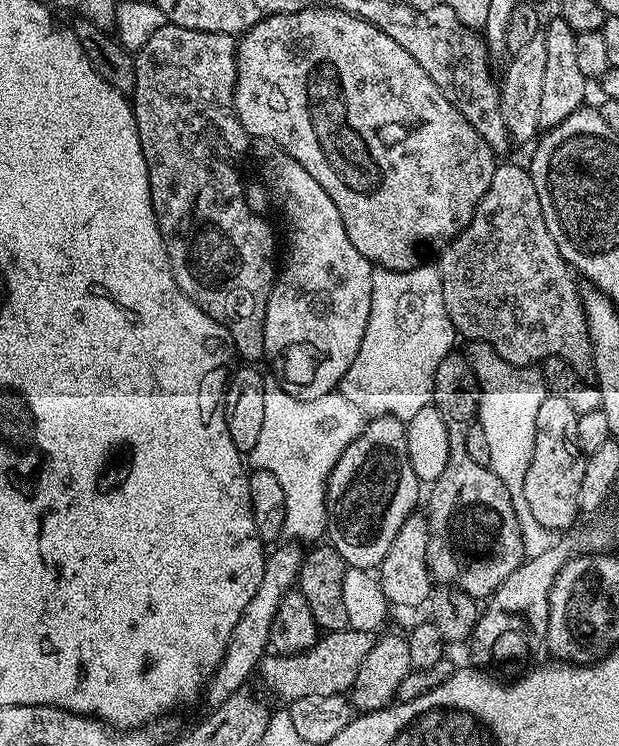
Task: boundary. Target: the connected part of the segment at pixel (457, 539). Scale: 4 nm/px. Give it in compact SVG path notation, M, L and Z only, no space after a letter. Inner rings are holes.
M453 350L449 352L446 358L442 358L438 362L438 370L434 374L434 386L432 387L432 403L435 404L438 414L442 414L442 422L446 422L446 434L450 438L450 458L446 458L446 470L442 470L442 474L433 484L430 485L429 494L426 496L426 504L428 500L428 509L426 515L428 517L428 529L430 530L430 546L428 547L428 569L432 575L433 581L437 585L447 586L449 588L457 588L466 594L473 596L478 602L492 595L498 590L498 586L502 586L502 582L506 582L506 578L510 578L510 574L514 574L514 570L518 570L518 566L526 558L524 555L524 543L522 542L522 534L518 526L518 518L516 511L512 505L510 498L510 490L506 490L506 486L502 486L502 478L498 478L498 474L494 474L488 466L478 466L478 462L474 462L474 458L470 458L470 453L466 450L466 434L470 430L470 426L474 423L478 416L480 407L480 384L476 380L476 375L472 369L467 355L461 354L459 351Z

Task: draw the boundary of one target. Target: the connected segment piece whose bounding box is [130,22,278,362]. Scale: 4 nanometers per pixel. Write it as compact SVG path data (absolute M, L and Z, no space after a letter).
M165 22L162 27L159 28L152 35L151 38L146 41L146 46L142 46L135 52L134 57L134 88L130 93L130 103L132 106L132 113L134 114L134 122L138 126L138 142L142 142L142 154L146 158L146 170L148 171L148 181L150 182L150 195L152 195L152 209L154 210L154 214L156 215L156 225L158 226L158 230L162 234L162 238L164 239L164 245L166 246L166 254L168 255L168 261L170 262L170 270L174 274L174 278L178 282L178 286L184 293L186 294L186 298L190 298L196 303L197 306L202 309L204 313L206 313L210 318L214 318L214 322L218 322L221 324L225 330L228 332L229 338L232 340L232 347L234 349L235 355L237 357L240 356L241 361L244 362L260 362L265 359L264 355L264 319L266 318L266 306L270 302L270 294L272 293L272 285L275 284L276 278L278 275L278 264L276 264L272 259L276 256L276 236L272 233L272 228L267 224L266 221L263 220L261 213L259 211L253 210L251 206L248 204L247 197L244 197L244 182L240 180L240 172L235 168L234 165L231 164L228 160L240 160L243 158L244 154L247 150L250 150L250 144L248 148L248 143L250 143L250 137L248 132L243 128L242 125L238 122L238 118L236 117L236 108L232 104L232 95L234 94L234 90L236 89L236 46L238 40L236 36L227 36L225 32L199 32L198 30L186 30L185 28L180 28L176 24L170 24Z

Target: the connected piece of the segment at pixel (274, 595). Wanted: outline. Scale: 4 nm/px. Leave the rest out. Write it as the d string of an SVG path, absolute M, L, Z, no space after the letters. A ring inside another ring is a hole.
M284 542L267 553L264 561L264 569L262 570L262 582L258 582L258 590L254 590L254 598L250 598L246 610L242 610L242 618L238 622L238 626L234 626L232 637L228 643L226 654L222 658L222 662L217 666L216 672L208 679L206 685L206 696L208 692L209 705L215 706L226 702L226 698L230 698L235 692L241 691L245 687L244 683L248 679L253 679L254 673L260 665L260 661L264 659L270 648L270 626L274 626L274 614L278 614L278 606L282 602L282 598L287 592L293 591L297 587L300 579L300 564L304 560L304 552L301 551L295 543Z

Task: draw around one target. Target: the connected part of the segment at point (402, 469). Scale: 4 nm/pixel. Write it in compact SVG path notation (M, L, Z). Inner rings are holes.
M374 416L365 423L362 434L358 434L358 438L354 438L354 442L350 442L350 446L346 446L346 450L342 450L342 458L338 458L338 462L334 466L334 470L328 479L328 489L326 490L326 502L328 507L328 530L327 539L333 548L338 550L338 554L350 568L367 568L369 570L379 569L382 558L386 558L386 550L390 550L390 542L394 542L394 534L398 534L398 530L402 530L402 522L406 522L406 518L413 515L417 511L416 503L421 503L422 485L420 479L414 474L414 470L410 467L408 455L406 454L406 424L405 421L399 420L397 416Z

